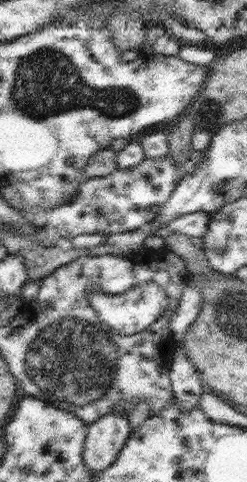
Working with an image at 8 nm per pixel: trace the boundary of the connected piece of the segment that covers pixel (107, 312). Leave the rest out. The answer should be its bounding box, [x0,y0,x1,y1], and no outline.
[87,281,169,336]

